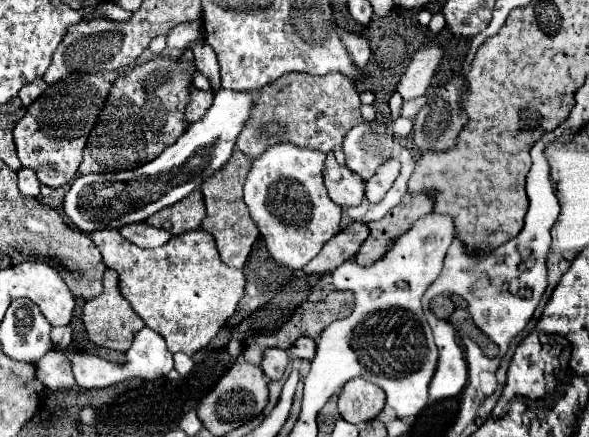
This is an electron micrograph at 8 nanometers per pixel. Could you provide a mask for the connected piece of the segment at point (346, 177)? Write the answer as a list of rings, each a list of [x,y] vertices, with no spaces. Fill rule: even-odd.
[[[333,153],[327,155],[323,177],[325,177],[325,187],[329,191],[329,197],[337,205],[353,207],[363,201],[365,181],[357,173],[353,173],[351,169],[347,169],[345,165],[339,165],[333,159]]]

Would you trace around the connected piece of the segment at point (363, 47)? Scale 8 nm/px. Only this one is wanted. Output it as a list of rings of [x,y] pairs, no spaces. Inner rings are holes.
[[[341,31],[341,39],[351,55],[351,59],[355,61],[357,67],[363,67],[367,65],[369,57],[371,57],[371,47],[369,47],[369,39],[359,35],[359,33],[353,33],[353,31]]]

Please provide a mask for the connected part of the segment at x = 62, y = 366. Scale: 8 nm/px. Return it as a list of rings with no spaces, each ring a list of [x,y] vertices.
[[[55,349],[41,357],[37,363],[37,375],[49,389],[71,389],[75,385],[75,377],[71,371],[71,363],[63,353],[57,353]]]

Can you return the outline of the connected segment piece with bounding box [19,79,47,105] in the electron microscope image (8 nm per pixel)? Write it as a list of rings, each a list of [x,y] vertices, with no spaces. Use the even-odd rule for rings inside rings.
[[[37,79],[37,81],[33,81],[31,85],[25,85],[25,87],[19,91],[19,97],[21,97],[21,101],[23,101],[25,105],[31,105],[45,89],[47,89],[45,81],[43,81],[43,79]]]

